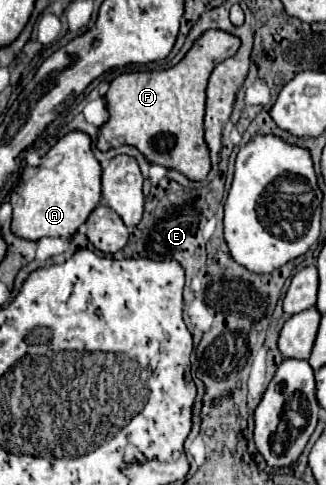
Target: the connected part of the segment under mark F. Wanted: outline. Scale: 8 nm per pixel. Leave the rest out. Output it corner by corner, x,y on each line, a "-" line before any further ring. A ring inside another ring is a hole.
211,29
205,31
171,69
117,75
105,93
109,119
99,129
97,149
109,151
119,145
133,145
149,163
175,169
191,181
203,181
211,169
209,149
203,141
207,79
217,63
237,53
239,45
241,41
237,37

